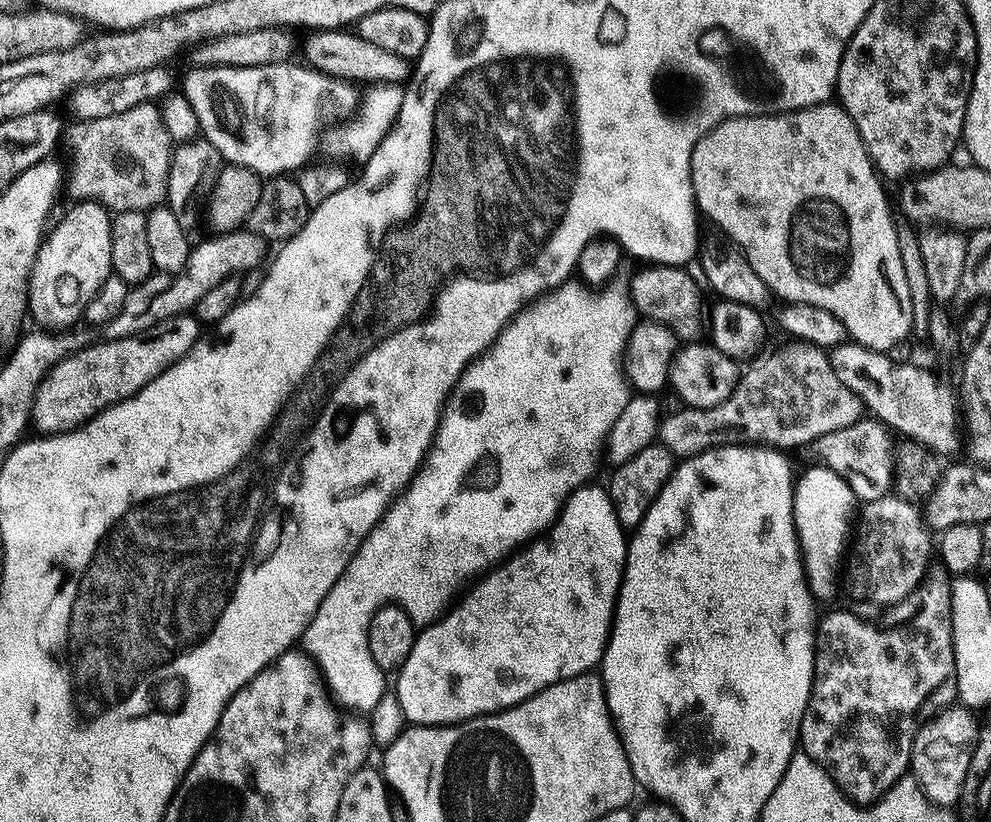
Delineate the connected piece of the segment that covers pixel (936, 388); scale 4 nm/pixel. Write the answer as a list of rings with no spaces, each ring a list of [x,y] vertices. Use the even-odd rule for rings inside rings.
[[[845,342],[840,344],[838,347],[833,348],[829,351],[828,354],[829,360],[831,362],[831,368],[834,370],[835,374],[838,375],[838,378],[841,379],[842,384],[844,386],[849,387],[851,392],[859,397],[861,401],[861,405],[867,410],[867,408],[871,411],[869,412],[875,419],[879,420],[880,423],[884,424],[885,427],[888,427],[891,431],[895,433],[902,433],[902,436],[905,439],[910,439],[915,441],[918,444],[923,445],[929,451],[936,453],[937,455],[943,456],[942,454],[952,454],[954,453],[960,446],[960,424],[962,428],[962,418],[958,416],[958,406],[960,407],[959,397],[956,396],[953,390],[942,380],[940,380],[936,376],[936,372],[933,369],[916,367],[913,364],[900,364],[894,363],[890,361],[887,353],[882,353],[878,351],[872,351],[869,348],[863,347],[860,344],[855,342]]]

